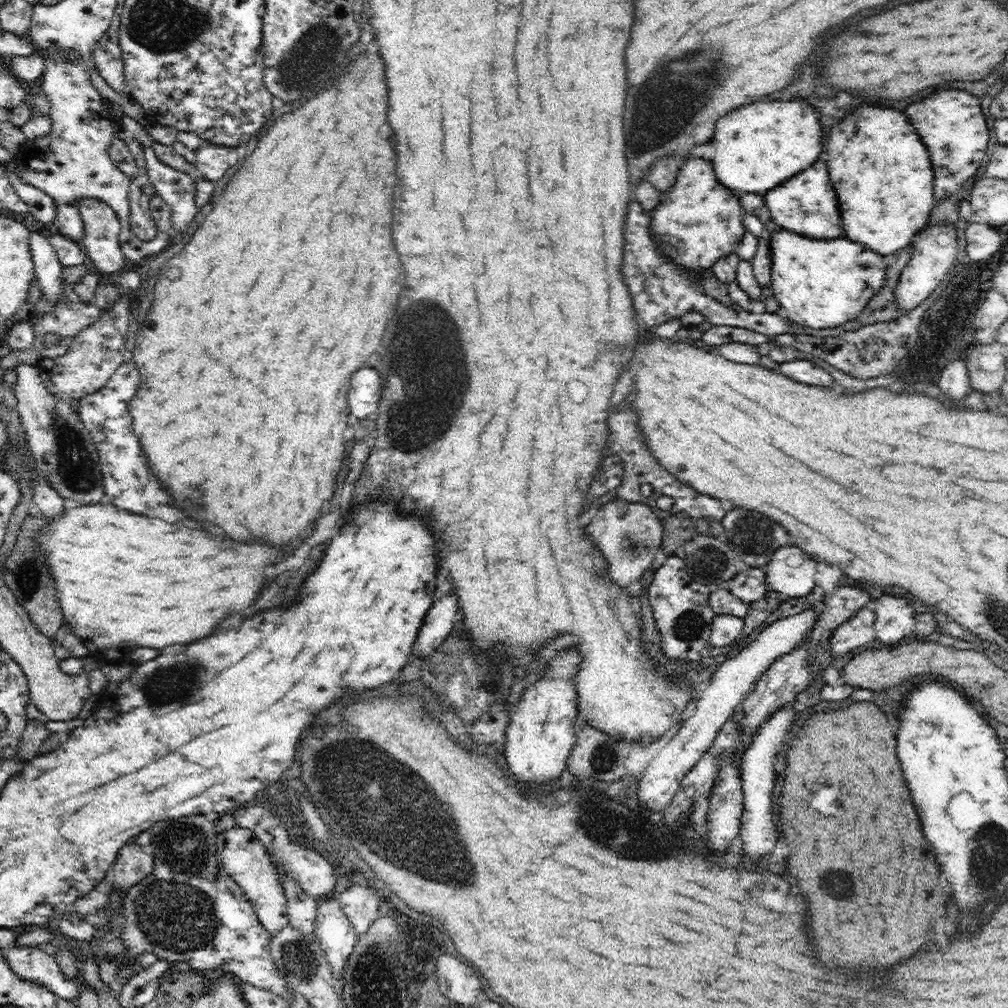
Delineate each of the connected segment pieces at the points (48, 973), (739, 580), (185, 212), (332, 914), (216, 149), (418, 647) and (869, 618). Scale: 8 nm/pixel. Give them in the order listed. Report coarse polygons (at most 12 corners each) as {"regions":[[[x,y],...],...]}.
{"regions":[[[40,947],[5,950],[11,970],[56,998],[78,998],[87,982],[64,977]],[[743,567],[731,579],[730,593],[743,603],[764,600],[766,570]],[[142,145],[147,176],[170,206],[170,236],[192,226],[199,208],[188,173]],[[331,895],[318,902],[314,935],[338,981],[359,936]],[[202,144],[196,170],[220,182],[239,159],[238,149]],[[452,590],[424,618],[412,657],[432,654],[454,627],[460,608]],[[868,605],[840,624],[828,640],[830,660],[876,637]]]}

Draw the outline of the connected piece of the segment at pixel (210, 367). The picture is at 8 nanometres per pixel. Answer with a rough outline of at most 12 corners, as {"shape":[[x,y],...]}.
{"shape":[[384,62],[274,122],[129,357],[174,506],[294,544],[404,284]]}

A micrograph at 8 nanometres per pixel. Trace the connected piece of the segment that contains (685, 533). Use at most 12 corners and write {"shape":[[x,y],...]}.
{"shape":[[686,513],[661,521],[661,550],[682,551],[694,534],[694,521]]}

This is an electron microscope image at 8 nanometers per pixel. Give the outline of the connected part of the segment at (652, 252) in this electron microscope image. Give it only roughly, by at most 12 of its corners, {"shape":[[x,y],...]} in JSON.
{"shape":[[630,201],[624,282],[648,327],[696,310],[712,326],[792,334],[782,312],[733,310],[660,254]]}

